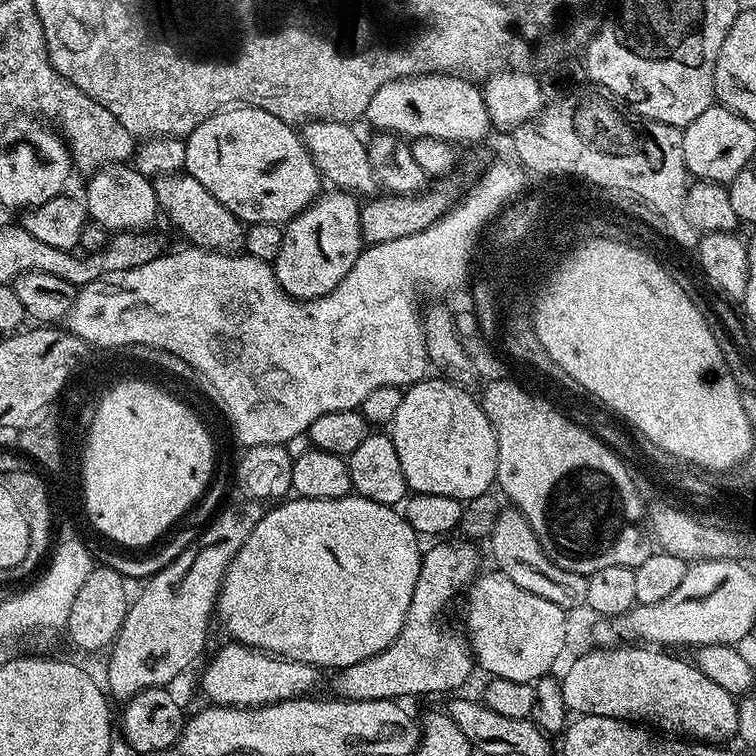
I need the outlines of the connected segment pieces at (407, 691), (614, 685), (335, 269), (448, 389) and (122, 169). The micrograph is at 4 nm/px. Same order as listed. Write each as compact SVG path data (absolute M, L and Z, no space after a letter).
M448 538L443 542L436 542L432 549L425 551L423 555L420 557L420 569L418 570L418 582L414 582L414 598L412 599L412 605L410 606L410 610L406 614L406 622L402 626L402 630L398 634L398 638L394 638L394 642L390 642L390 646L386 646L386 650L382 650L378 654L374 654L370 658L366 658L362 662L354 662L354 666L346 666L345 668L339 669L335 673L336 676L332 680L332 688L337 697L346 699L346 700L395 700L399 701L400 696L428 696L431 692L452 692L455 693L457 690L455 688L460 688L464 683L467 682L468 679L472 676L472 668L474 669L474 657L472 654L472 646L468 642L467 635L459 627L451 628L450 625L447 624L446 621L443 620L440 615L443 614L444 611L447 610L448 607L452 604L452 599L455 598L456 595L463 593L465 589L467 589L468 585L472 583L473 580L476 579L478 573L481 571L482 565L480 565L480 552L475 543L469 542L464 538Z
M599 646L591 649L593 652L584 652L572 665L568 668L568 673L562 676L560 680L560 689L562 690L562 698L566 702L569 713L579 714L581 716L605 716L606 718L614 718L615 720L626 720L629 722L639 722L644 726L651 726L653 729L659 730L664 734L675 734L680 738L691 738L696 742L728 742L736 736L738 730L738 703L737 697L732 696L726 690L722 690L722 686L718 686L718 682L710 682L710 678L706 678L706 674L702 674L702 670L698 670L695 663L679 660L676 656L671 656L671 651L661 650L656 646L613 646L611 648L602 648Z
M343 190L328 191L282 228L274 267L282 290L296 300L328 296L350 272L364 249L359 199Z
M439 379L419 380L404 392L390 435L402 462L402 474L406 474L413 493L442 494L442 498L467 502L496 484L498 442L481 401L459 383Z
M127 163L110 164L87 177L88 189L82 195L86 211L93 221L113 233L144 230L156 220L158 205L152 180Z

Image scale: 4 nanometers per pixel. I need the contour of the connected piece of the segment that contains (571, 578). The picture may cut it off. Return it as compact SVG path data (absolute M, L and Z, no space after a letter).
M511 506L501 507L492 535L487 537L486 544L492 547L492 556L496 559L495 567L504 572L510 582L522 586L522 590L530 590L530 594L538 594L538 598L546 598L546 602L554 602L565 610L585 607L588 577L562 570L562 566L552 561L542 550L530 522L526 522L518 509Z

